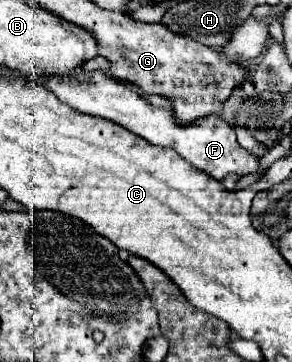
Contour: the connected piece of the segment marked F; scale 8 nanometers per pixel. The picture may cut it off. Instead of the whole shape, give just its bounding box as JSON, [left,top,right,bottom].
[46,72,258,180]

